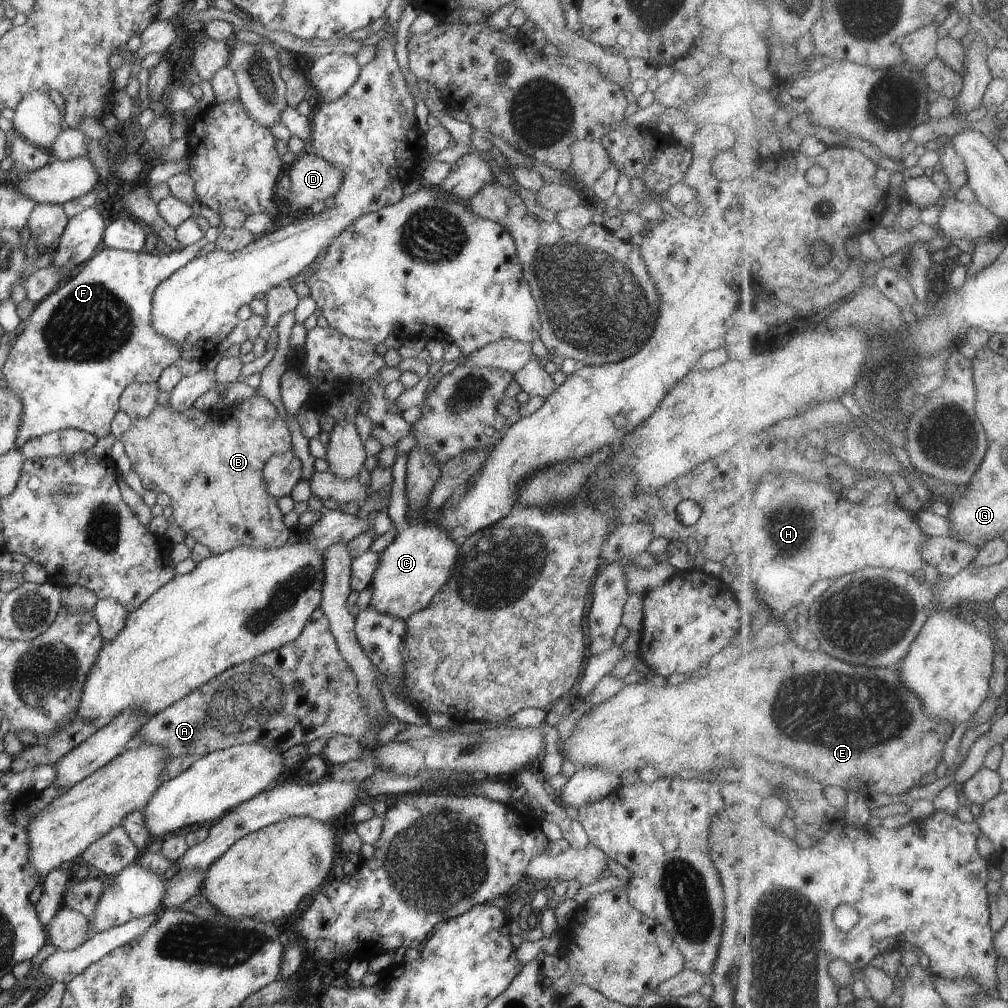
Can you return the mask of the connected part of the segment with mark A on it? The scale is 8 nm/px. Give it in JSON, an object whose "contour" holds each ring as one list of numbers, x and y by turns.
{"contour":[[318,608,310,615,309,621,305,624,305,627,302,629,302,632,298,635,296,640,281,646,278,650,264,653,252,660,240,663,238,666,227,668,222,674,219,674,210,680,210,682,203,684,195,691,188,693,188,696,171,704,162,712,148,717,144,724,142,724,141,727,138,727,135,736,136,738,140,738,140,745,158,745,161,749,166,748,168,751,167,756,170,757,170,760,172,760,174,756,192,756,192,754,196,754,196,756,199,756,200,758,203,757,204,754,210,754,211,752,230,748,234,745,243,745,244,743,260,743,266,748,283,753,289,748,292,748,292,746,296,746,297,744,308,744,308,742,312,742,312,740,316,740,316,738,330,736,330,734,344,735,360,740,361,737,364,737,365,734,371,730,371,722,369,718,369,710,363,705,363,702,359,697,357,678,352,672,352,667,339,651,334,635,331,633,327,616]]}

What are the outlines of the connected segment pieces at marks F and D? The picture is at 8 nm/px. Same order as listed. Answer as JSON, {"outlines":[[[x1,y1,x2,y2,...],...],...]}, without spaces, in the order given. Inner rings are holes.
{"outlines":[[[204,242,188,245,181,251,171,251,169,254,152,254,149,252,123,251,106,246,100,246,95,255,87,260,78,270,72,273,64,282,50,293,40,304,37,304,32,314,27,318,23,332,19,334,15,346,10,349,7,361,3,364,4,373,2,385,13,391,23,404,20,427,18,427,16,450,20,450,27,440,64,429,78,429,95,437,104,438,111,430,112,419,120,411,119,398,124,389,132,383,156,383,165,368,171,367,180,359,181,350,176,342,158,334,152,322,152,299,158,285,174,274,179,268,197,258]],[[303,152,300,154,293,163,285,168,285,172,290,177,291,182,290,192,283,192,288,198,288,204,293,209,300,208,303,211,306,211,307,207,310,207,314,202,320,202,320,200,324,202,326,198,335,196,343,183,343,172,340,168,312,153]]]}

